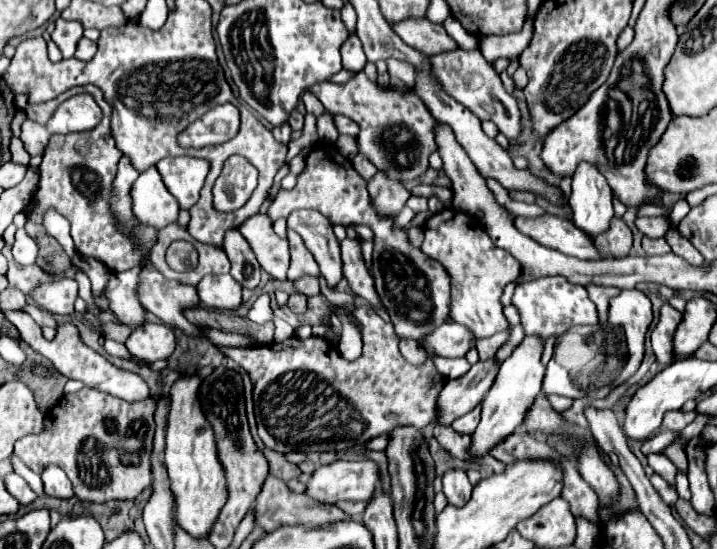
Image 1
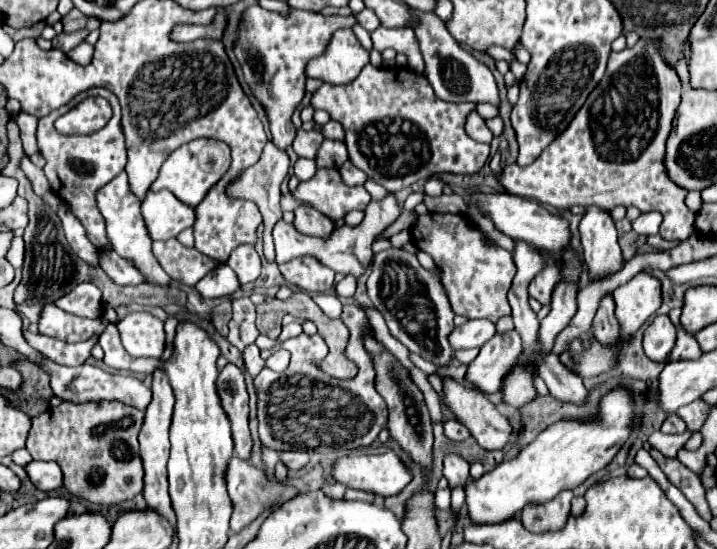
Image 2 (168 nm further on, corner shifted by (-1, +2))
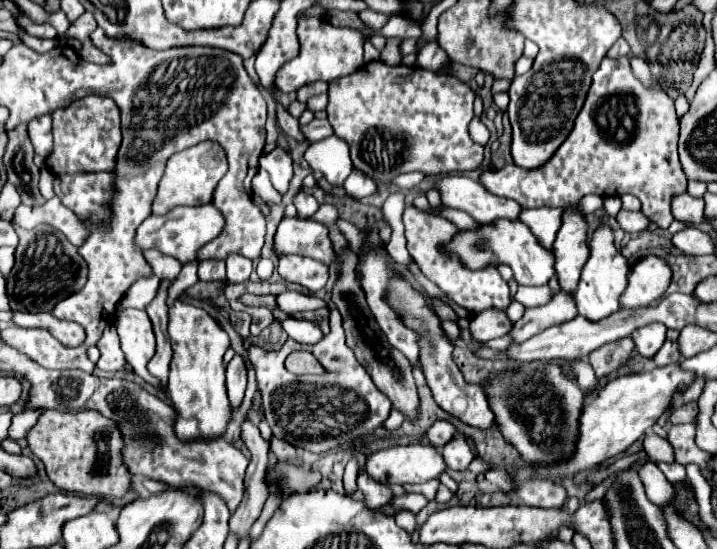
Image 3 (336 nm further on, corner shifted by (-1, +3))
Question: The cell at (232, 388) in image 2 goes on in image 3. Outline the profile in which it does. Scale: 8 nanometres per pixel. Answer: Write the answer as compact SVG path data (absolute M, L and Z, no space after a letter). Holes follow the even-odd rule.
M234 355L232 361L226 365L226 389L230 405L238 407L246 389L246 365L240 355Z

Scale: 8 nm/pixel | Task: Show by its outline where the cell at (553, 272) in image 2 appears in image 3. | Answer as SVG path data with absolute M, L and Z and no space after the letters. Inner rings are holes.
M498 219L492 225L480 225L474 229L458 229L446 247L446 255L456 253L468 269L486 269L508 265L514 271L514 277L520 285L546 285L552 277L554 255L540 247L532 231L522 221Z

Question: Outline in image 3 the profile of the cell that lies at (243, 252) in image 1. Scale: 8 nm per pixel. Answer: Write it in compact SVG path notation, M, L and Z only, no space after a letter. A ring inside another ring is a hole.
M232 255L226 259L226 277L230 283L242 283L252 273L252 261L240 255Z

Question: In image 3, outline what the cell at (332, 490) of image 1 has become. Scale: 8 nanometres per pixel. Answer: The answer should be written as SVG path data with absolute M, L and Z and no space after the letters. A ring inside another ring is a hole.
M426 443L382 449L366 461L366 471L380 483L424 483L446 471L442 453Z

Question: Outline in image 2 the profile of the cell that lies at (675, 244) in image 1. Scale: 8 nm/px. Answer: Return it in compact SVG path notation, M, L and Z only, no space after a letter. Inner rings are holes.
M640 38L636 46L624 48L622 52L612 52L600 86L592 90L588 102L584 102L584 106L578 110L576 118L568 124L568 128L560 136L556 136L550 146L544 148L536 162L524 168L516 164L504 168L504 172L500 174L500 182L506 192L552 204L558 210L568 210L572 204L598 204L604 206L604 210L612 210L616 206L636 206L642 212L658 210L664 216L660 236L664 240L676 242L688 240L694 232L694 212L688 210L684 204L688 190L676 186L666 176L662 164L666 138L670 134L672 120L680 104L682 82L678 78L678 72L662 58L660 42L660 38Z

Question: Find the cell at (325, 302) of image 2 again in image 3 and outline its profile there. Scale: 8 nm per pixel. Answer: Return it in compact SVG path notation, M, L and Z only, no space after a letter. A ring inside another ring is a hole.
M286 291L278 295L278 307L284 313L298 313L298 311L314 311L320 307L326 307L326 303L318 297L310 297L310 295L300 295L296 291Z

